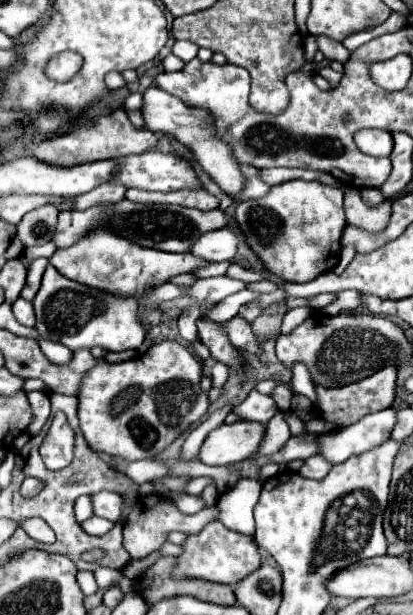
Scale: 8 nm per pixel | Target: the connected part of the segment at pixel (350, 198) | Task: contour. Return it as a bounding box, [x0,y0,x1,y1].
[344,189,391,231]

